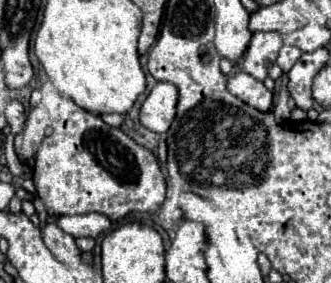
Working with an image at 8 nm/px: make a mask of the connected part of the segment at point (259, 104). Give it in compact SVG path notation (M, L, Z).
M238 70L230 80L228 80L228 90L238 96L242 102L268 112L274 102L274 94L256 78L246 74L244 70Z

